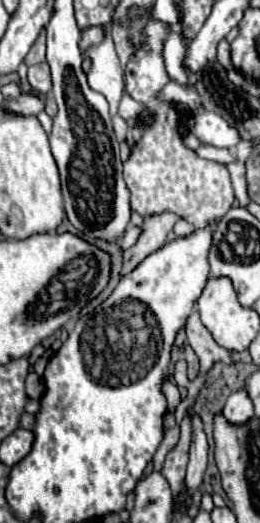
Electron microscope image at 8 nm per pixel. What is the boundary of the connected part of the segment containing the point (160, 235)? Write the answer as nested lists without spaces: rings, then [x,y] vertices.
[[[162,212],[162,214],[146,216],[142,226],[140,226],[142,232],[140,232],[136,244],[124,252],[122,274],[128,274],[148,254],[152,254],[154,250],[160,250],[166,244],[166,234],[172,230],[176,220],[180,220],[180,216],[174,212]]]

